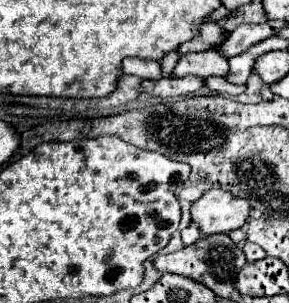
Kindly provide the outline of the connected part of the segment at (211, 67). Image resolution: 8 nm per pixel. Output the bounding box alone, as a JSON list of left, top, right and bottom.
[174,50,228,76]

